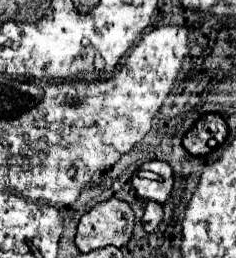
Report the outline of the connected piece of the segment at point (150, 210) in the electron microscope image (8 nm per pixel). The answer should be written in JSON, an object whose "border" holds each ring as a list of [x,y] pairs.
{"border":[[[149,200],[145,206],[145,214],[143,214],[143,228],[147,234],[155,232],[155,228],[163,222],[163,206]]]}

